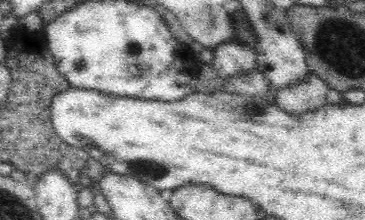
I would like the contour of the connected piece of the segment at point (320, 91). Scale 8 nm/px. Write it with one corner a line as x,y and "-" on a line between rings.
309,72
304,81
277,89
275,102
290,115
306,113
322,107
326,102
329,86
315,73

